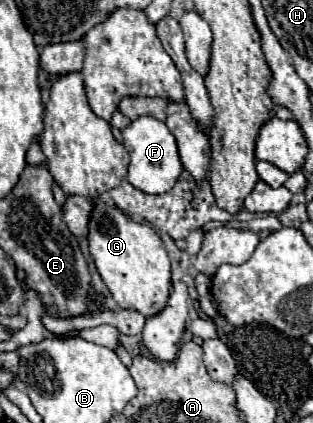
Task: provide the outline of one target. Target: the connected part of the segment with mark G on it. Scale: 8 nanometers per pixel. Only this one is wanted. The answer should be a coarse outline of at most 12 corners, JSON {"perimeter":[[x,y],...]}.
{"perimeter":[[94,202],[88,244],[120,308],[166,306],[170,260],[150,226]]}

